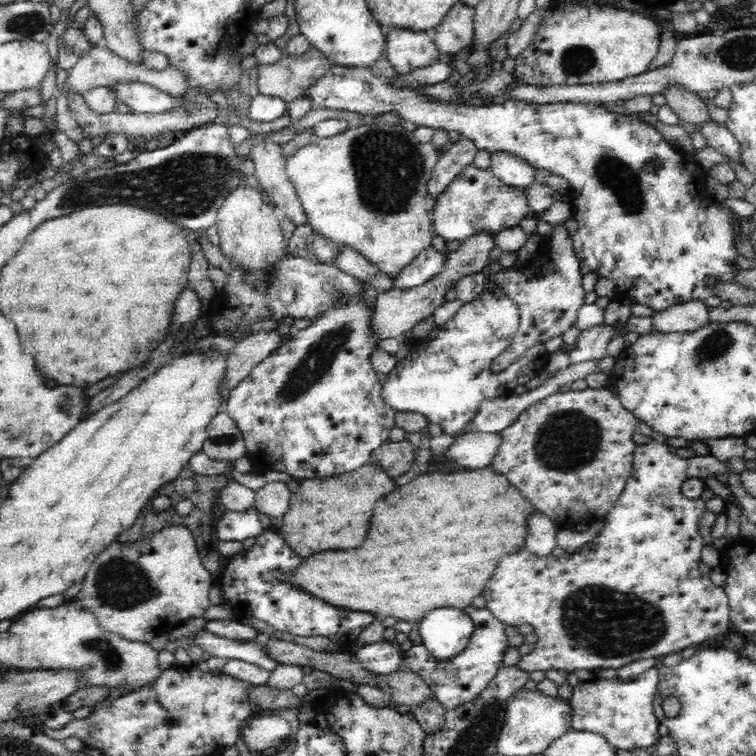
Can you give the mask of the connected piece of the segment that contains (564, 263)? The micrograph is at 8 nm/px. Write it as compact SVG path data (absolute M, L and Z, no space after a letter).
M563 224L554 225L551 235L543 247L520 268L502 269L492 274L492 281L519 306L520 322L509 348L492 363L492 371L504 370L520 354L531 346L544 344L556 335L564 334L575 324L580 307L584 303L581 287L582 270L580 261L573 252L572 236Z

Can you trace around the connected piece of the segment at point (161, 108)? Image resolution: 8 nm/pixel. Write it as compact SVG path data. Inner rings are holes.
M142 82L116 84L118 100L138 114L166 114L184 106L183 98L161 92Z

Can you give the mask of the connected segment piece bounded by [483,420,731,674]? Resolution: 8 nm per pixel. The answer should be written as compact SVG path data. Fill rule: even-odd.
M637 420L636 428L638 432L651 436L650 440L635 448L631 476L623 493L614 508L601 518L604 526L601 519L595 522L600 526L598 536L581 551L566 553L558 560L554 556L538 556L525 546L509 552L497 564L484 588L486 608L498 620L512 626L526 622L536 630L534 650L518 660L520 671L529 674L552 669L568 672L596 672L596 668L617 670L636 660L661 659L731 629L731 607L725 591L717 588L710 581L710 576L699 570L705 546L699 523L706 510L705 500L692 500L682 493L682 484L686 480L728 473L728 464L712 454L682 458L645 422Z

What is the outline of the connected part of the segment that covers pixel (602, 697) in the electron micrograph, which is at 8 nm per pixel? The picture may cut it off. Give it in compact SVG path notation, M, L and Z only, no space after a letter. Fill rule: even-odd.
M652 668L636 679L578 682L568 699L571 705L571 728L577 731L602 735L618 750L634 750L644 746L656 747L661 736L658 733L659 718L655 713L655 696L660 681L659 670Z

